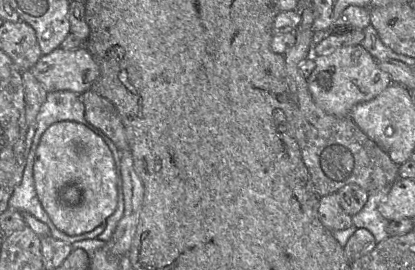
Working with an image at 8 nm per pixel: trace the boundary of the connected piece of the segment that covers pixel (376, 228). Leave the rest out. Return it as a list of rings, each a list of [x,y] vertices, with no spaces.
[[[387,186],[369,193],[368,200],[363,209],[352,216],[353,224],[357,228],[369,230],[377,243],[389,236],[388,225],[390,221],[380,214],[379,205],[386,198],[390,189],[391,186]]]

